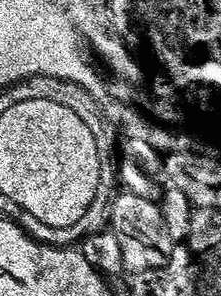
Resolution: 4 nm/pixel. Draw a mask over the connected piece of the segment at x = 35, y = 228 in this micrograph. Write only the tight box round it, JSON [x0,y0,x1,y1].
[17,75,118,247]

